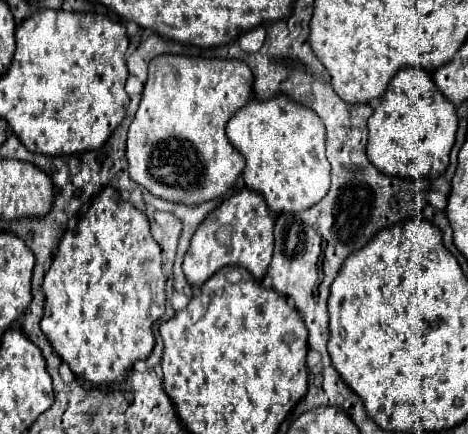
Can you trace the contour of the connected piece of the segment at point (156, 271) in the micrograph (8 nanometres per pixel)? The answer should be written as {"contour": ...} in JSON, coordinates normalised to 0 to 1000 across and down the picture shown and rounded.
{"contour":[[[224,431],[194,468],[177,505],[152,518],[126,560],[92,652],[96,721],[88,758],[118,813],[152,855],[194,887],[263,882],[284,850],[284,836],[314,827],[331,800],[327,744],[353,721],[353,634],[344,615],[344,569],[327,551],[318,505],[276,463],[263,463],[254,440]]]}

